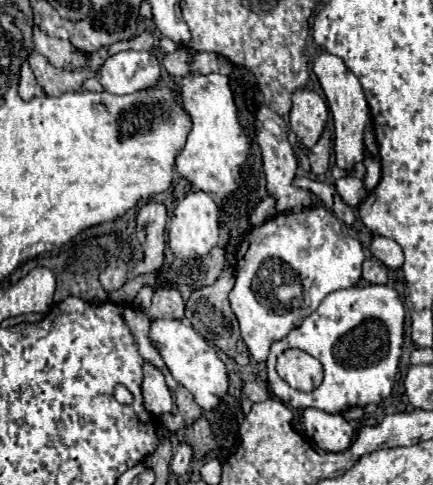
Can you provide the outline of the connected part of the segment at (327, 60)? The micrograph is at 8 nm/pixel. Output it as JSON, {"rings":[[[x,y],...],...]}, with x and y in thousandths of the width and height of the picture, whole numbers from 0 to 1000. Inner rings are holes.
{"rings":[[[739,101],[721,118],[721,142],[748,184],[758,221],[771,241],[771,315],[776,315],[776,336],[790,348],[813,348],[818,336],[841,328],[841,262],[855,249],[850,233],[850,212],[836,188],[836,175],[827,159],[794,134],[794,126],[776,113],[762,113],[758,105]]]}

